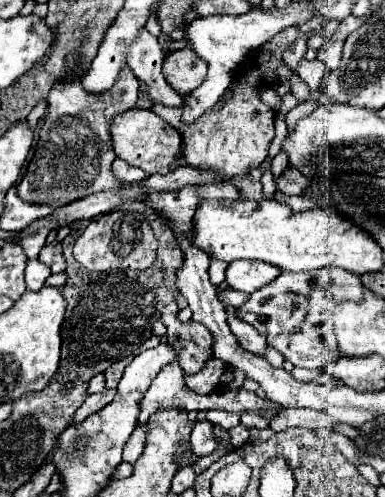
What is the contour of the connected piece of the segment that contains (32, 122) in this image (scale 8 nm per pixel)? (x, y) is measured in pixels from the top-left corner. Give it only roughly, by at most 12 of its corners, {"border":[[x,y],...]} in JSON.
{"border":[[41,102],[27,116],[32,131],[44,116],[47,102]]}

